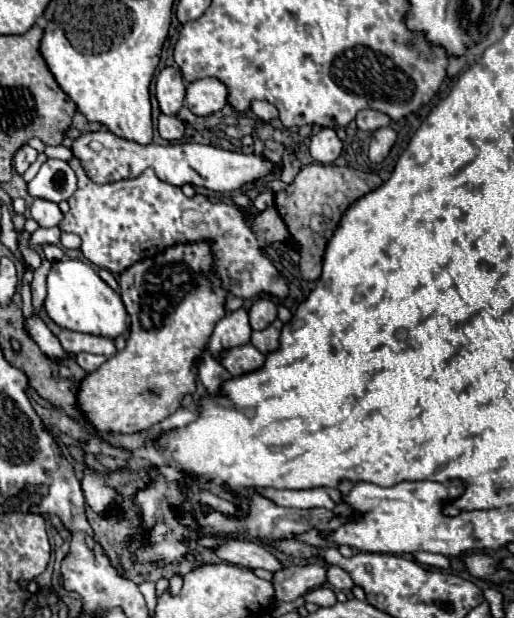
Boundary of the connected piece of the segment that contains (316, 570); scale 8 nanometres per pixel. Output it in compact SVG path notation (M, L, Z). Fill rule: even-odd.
M320 563L290 565L274 573L274 589L278 601L294 601L304 593L322 587L328 581L326 567Z

